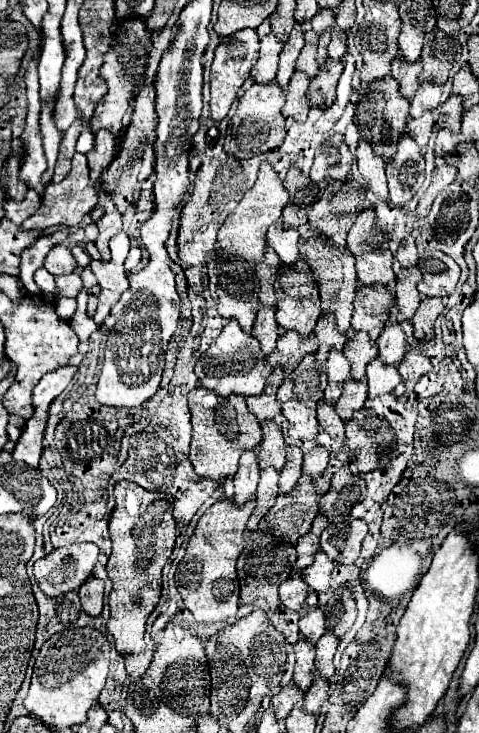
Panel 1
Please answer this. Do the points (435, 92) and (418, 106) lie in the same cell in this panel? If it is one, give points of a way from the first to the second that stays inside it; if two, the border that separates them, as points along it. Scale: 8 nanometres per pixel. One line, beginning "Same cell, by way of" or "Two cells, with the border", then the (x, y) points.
Same cell, by way of (417, 101)

